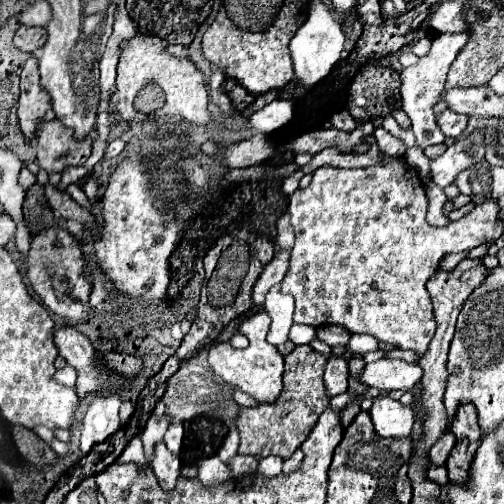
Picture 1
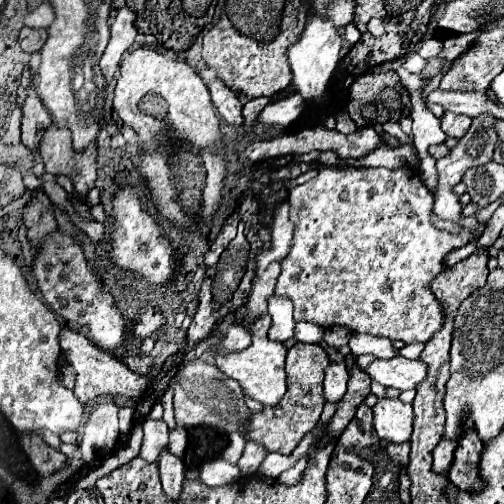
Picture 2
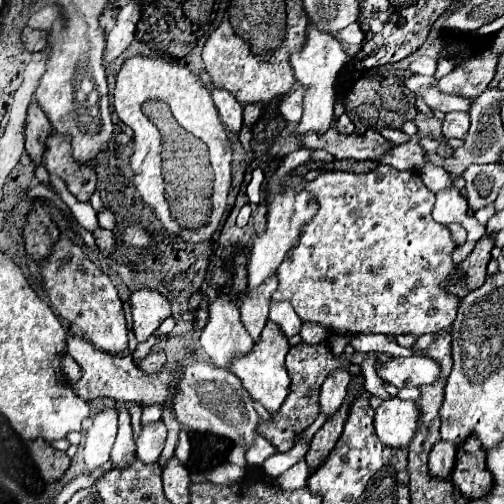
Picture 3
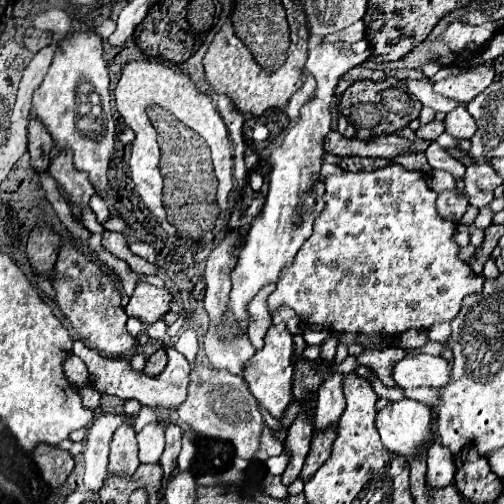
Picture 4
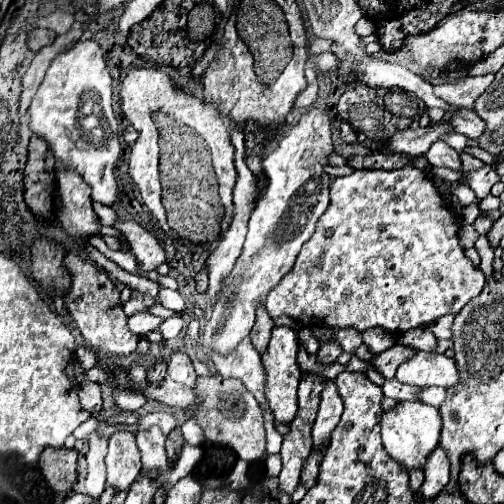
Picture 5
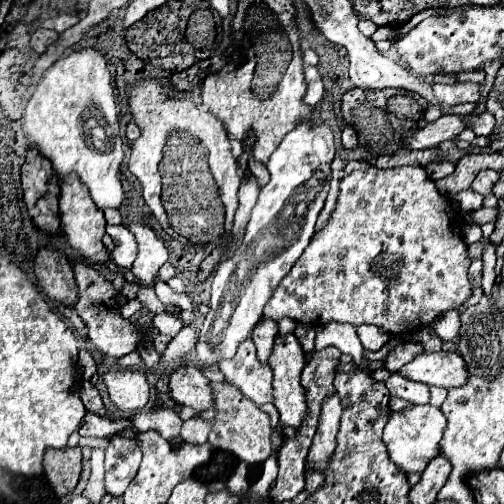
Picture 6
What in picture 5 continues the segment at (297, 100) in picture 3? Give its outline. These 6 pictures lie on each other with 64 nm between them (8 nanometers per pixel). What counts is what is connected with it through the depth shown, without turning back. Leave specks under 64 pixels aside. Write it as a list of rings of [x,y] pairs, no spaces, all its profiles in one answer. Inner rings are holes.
[[[306,68],[306,80],[308,80],[308,86],[294,100],[294,110],[310,108],[316,102],[316,96],[318,96],[318,78],[316,78],[316,72],[312,72],[312,68]]]

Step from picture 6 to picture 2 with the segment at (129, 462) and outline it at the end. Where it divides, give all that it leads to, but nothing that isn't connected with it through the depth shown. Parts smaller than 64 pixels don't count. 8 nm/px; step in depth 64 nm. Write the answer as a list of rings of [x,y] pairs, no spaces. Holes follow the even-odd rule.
[[[122,406],[120,408],[120,434],[122,434],[122,442],[118,444],[118,450],[126,444],[128,432],[132,428],[132,414],[134,414],[134,408],[132,406]]]

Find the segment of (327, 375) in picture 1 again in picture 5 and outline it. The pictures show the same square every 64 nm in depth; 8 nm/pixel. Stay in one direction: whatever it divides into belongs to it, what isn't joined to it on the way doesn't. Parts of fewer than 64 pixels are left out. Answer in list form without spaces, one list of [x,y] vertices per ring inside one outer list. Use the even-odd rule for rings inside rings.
[[[328,380],[324,392],[320,394],[320,408],[314,420],[314,450],[320,450],[330,440],[332,428],[336,428],[336,424],[340,422],[342,410],[344,410],[344,402],[338,394],[336,382]]]

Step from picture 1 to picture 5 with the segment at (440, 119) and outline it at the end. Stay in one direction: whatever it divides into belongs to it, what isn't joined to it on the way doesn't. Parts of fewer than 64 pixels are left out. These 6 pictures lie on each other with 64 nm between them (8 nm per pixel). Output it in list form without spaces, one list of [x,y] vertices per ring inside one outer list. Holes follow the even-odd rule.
[[[458,108],[452,114],[450,124],[452,124],[454,132],[464,134],[468,138],[476,138],[476,136],[480,136],[480,132],[484,132],[484,122],[470,108]]]

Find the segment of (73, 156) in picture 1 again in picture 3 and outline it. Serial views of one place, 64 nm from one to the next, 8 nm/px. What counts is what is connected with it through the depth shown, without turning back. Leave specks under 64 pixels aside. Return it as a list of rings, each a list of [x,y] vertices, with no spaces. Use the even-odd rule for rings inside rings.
[[[52,132],[48,136],[48,146],[44,152],[44,164],[50,174],[58,174],[68,190],[82,202],[86,202],[96,190],[96,170],[94,164],[80,164],[72,158],[70,136]]]

